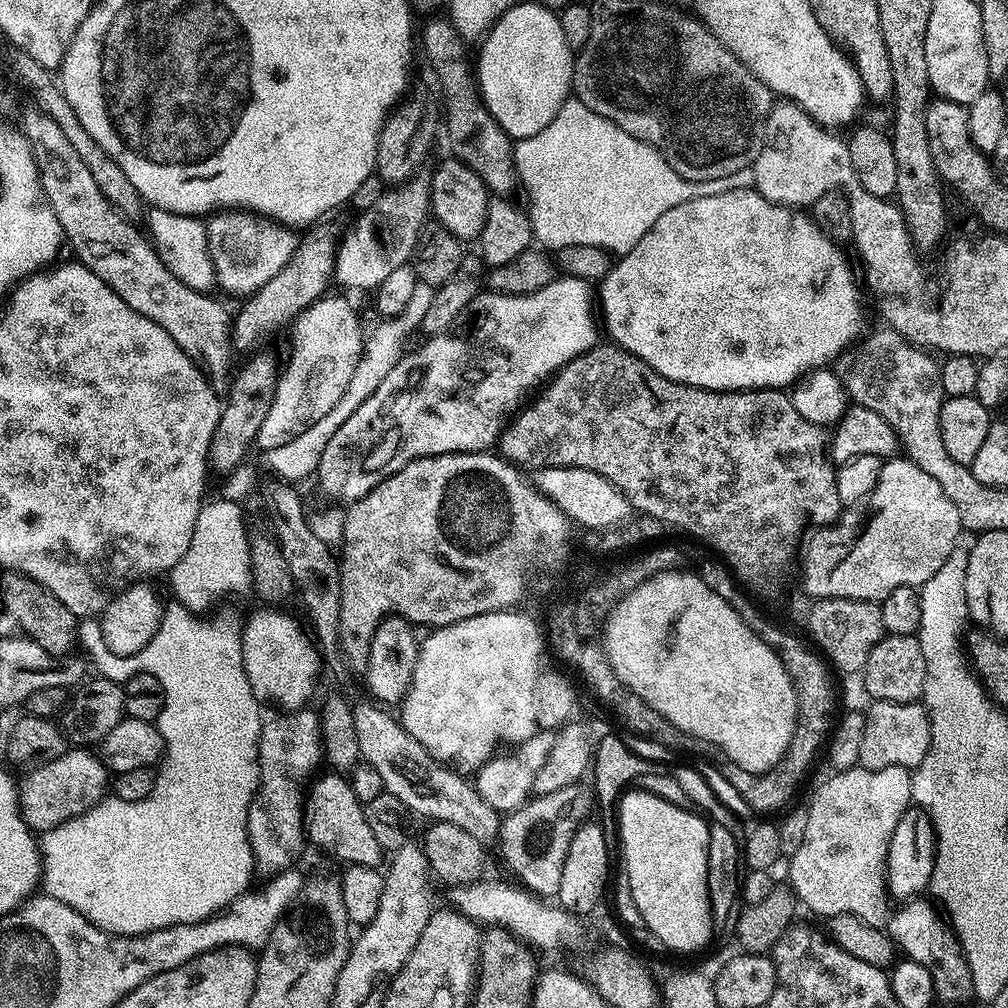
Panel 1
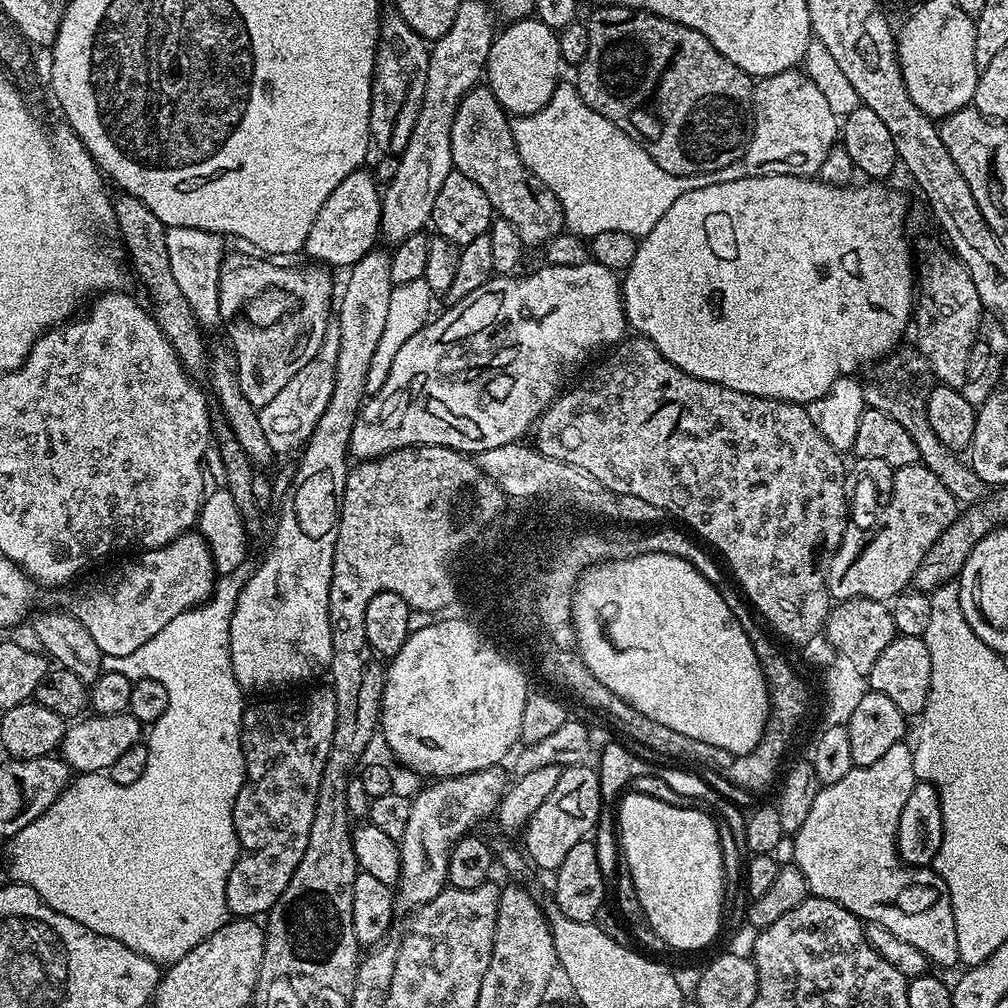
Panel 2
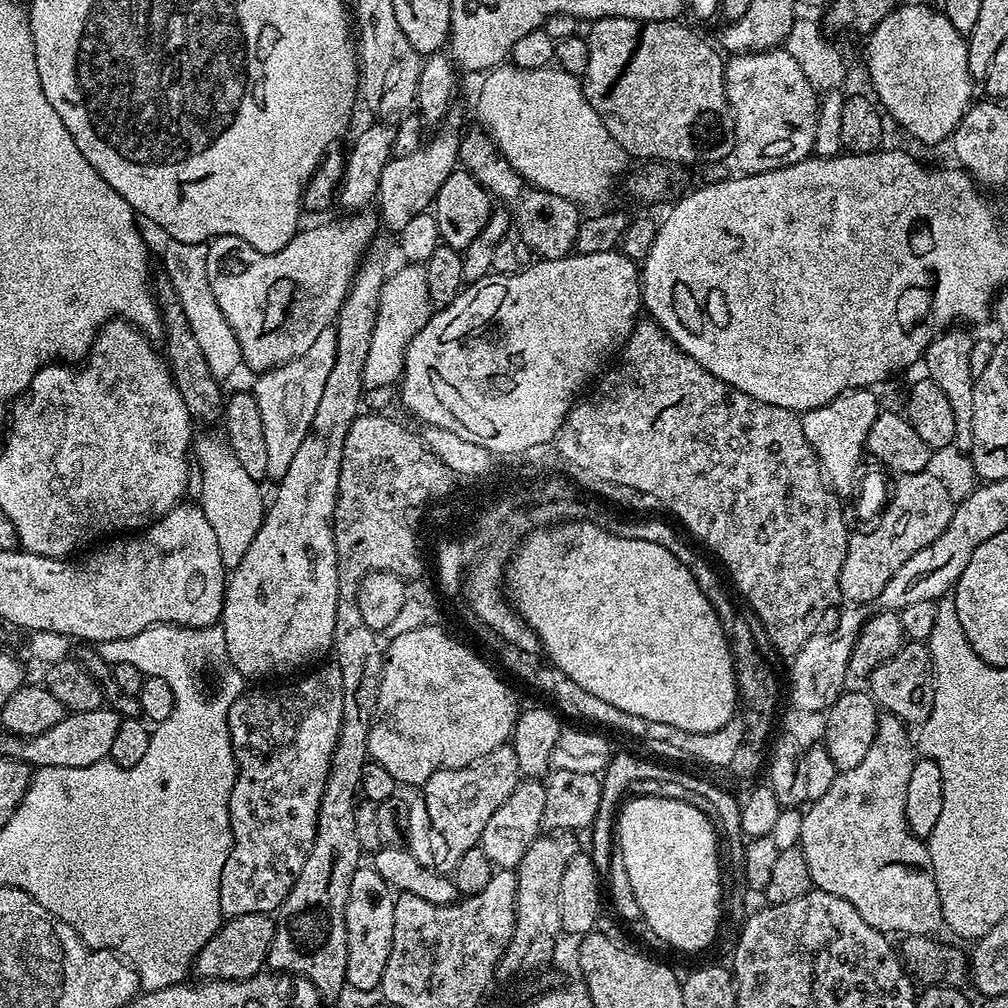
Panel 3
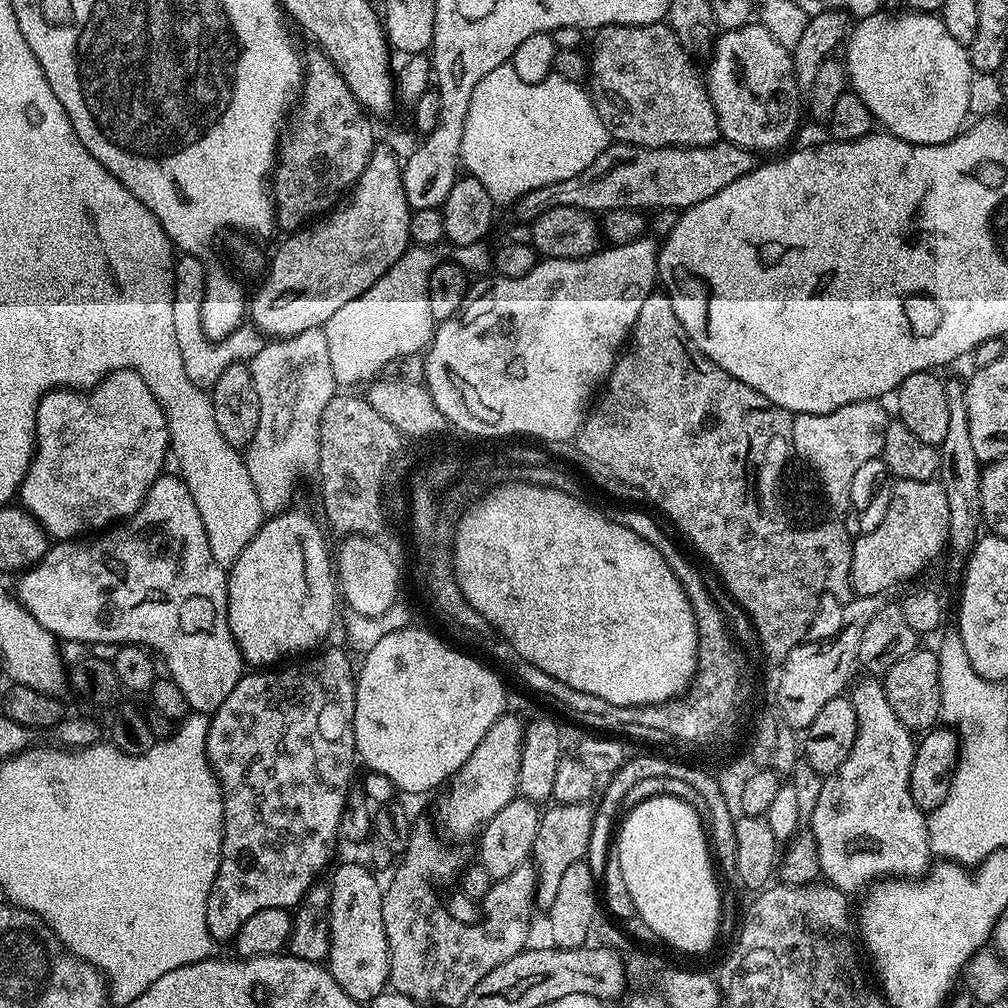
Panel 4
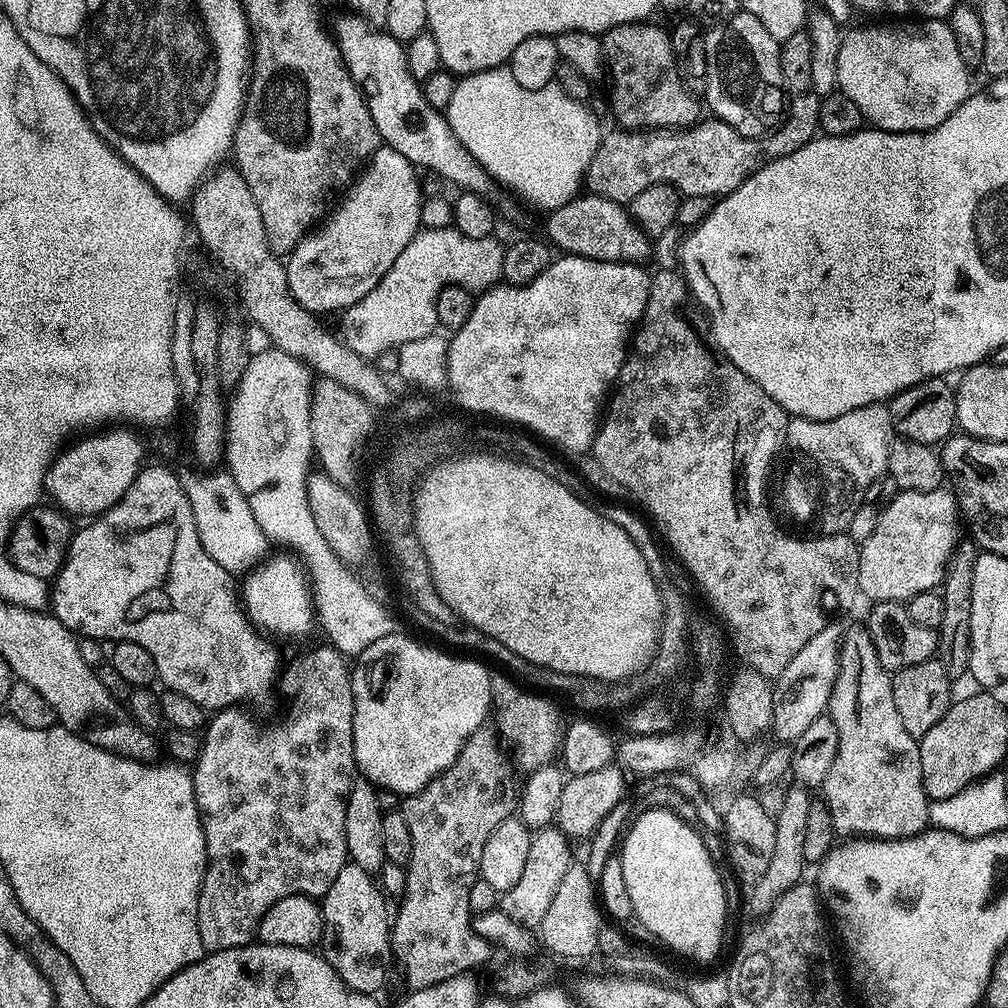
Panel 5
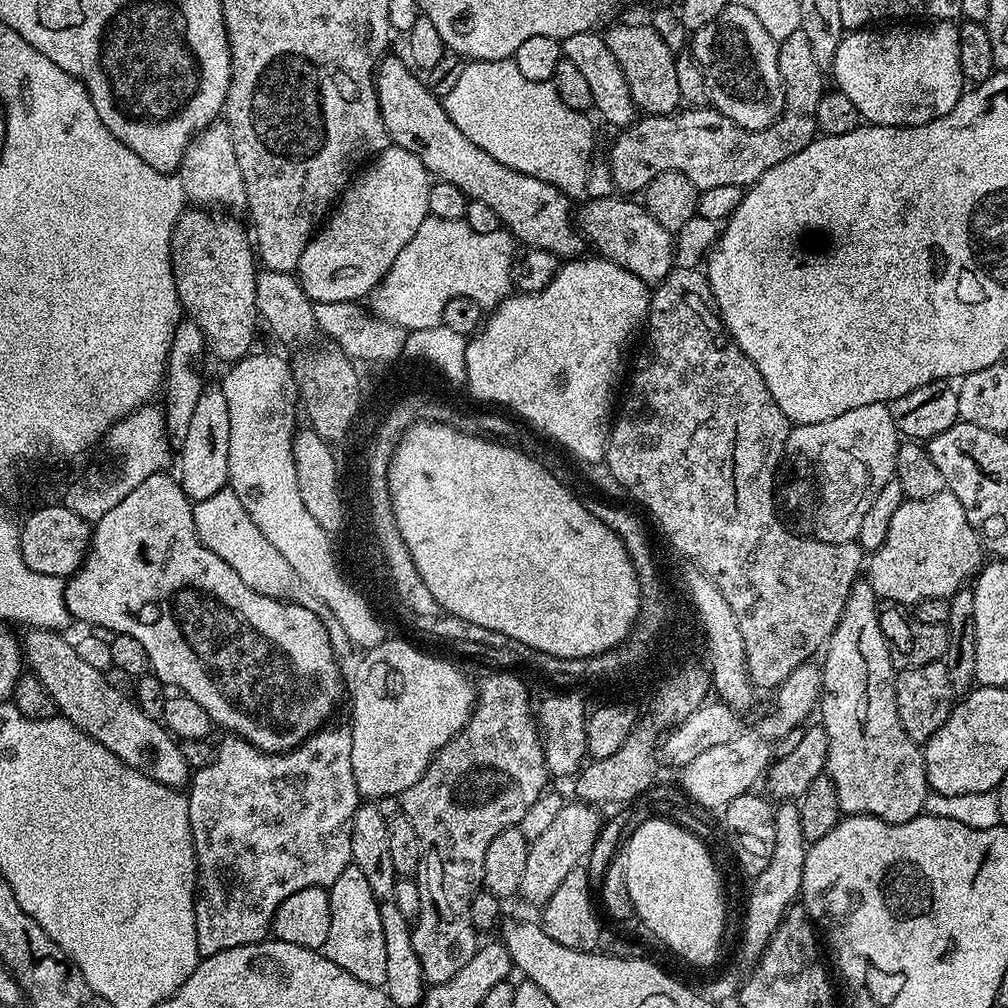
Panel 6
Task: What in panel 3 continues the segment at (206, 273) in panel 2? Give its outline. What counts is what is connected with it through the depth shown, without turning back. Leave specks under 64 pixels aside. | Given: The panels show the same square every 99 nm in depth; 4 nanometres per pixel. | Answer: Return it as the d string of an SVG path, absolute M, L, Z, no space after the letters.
M168 240L164 248L164 268L168 271L168 280L172 283L171 291L181 303L182 311L186 314L186 322L193 332L195 341L207 356L216 357L216 343L230 342L228 329L224 327L226 318L222 310L218 310L218 302L214 302L214 290L210 290L210 278L206 278L206 254L208 244L191 244Z

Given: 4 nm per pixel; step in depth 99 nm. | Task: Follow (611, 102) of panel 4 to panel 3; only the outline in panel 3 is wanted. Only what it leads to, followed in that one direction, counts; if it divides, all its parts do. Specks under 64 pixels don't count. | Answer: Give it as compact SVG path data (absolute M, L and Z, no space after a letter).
M679 19L649 20L642 23L642 31L636 36L636 42L632 44L632 48L628 52L628 60L624 60L628 64L628 70L618 70L616 72L616 74L626 74L626 78L622 78L616 84L616 90L612 90L606 98L589 98L588 101L594 102L594 110L602 118L606 130L610 130L614 142L618 142L618 146L622 146L622 150L627 152L629 157L636 159L637 156L638 159L644 160L640 162L663 162L668 166L673 166L672 164L701 164L701 166L718 164L727 161L734 152L732 113L726 98L726 82L724 81L724 65L726 60L719 51L716 53L694 29L687 28L686 25L680 23Z

